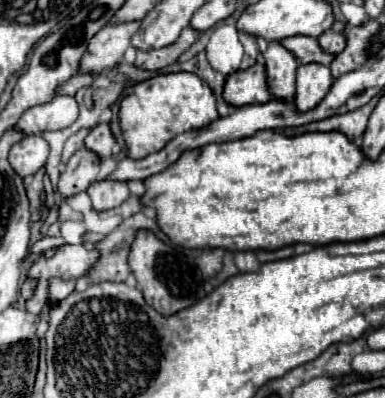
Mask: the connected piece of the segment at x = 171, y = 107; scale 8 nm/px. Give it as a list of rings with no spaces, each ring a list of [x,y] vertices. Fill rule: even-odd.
[[[165,73],[137,85],[131,85],[123,91],[119,101],[119,127],[125,141],[125,153],[133,159],[147,157],[157,149],[163,149],[177,133],[191,129],[201,129],[219,117],[215,109],[215,97],[195,73]]]

